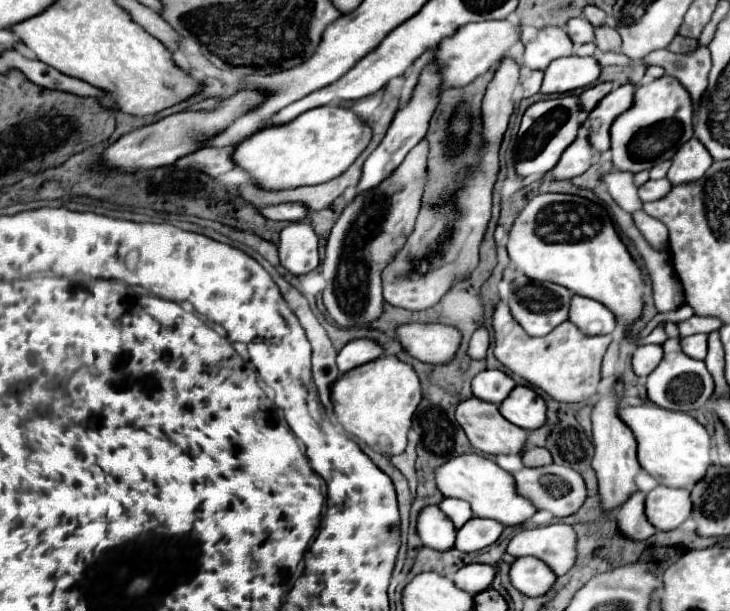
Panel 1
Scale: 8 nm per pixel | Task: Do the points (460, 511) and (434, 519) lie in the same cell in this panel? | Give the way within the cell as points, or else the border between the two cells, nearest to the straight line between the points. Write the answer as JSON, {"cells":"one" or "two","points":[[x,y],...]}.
{"cells":"two","points":[[439,505],[440,510],[442,510],[442,512],[452,521],[452,524],[457,529]]}

